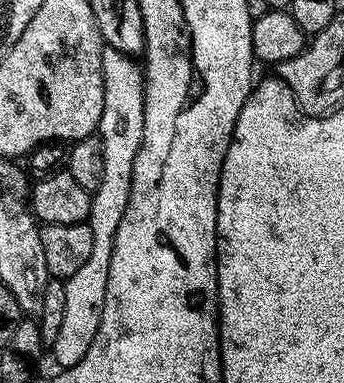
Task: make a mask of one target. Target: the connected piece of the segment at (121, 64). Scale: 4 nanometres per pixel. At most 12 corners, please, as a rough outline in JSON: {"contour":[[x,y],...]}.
{"contour":[[102,50],[105,173],[92,255],[65,278],[55,366],[96,339],[108,267],[144,131],[143,70]]}

